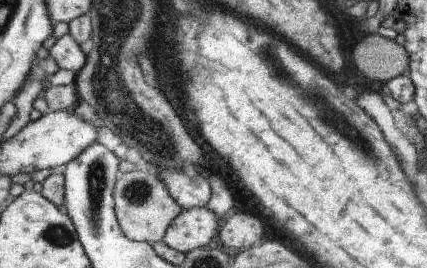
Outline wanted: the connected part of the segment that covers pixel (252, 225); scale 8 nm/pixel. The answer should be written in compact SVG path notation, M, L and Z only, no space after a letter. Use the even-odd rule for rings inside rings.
M237 212L235 216L228 218L220 228L220 240L224 246L231 250L243 250L255 244L255 240L261 240L265 234L263 222L253 214L247 212Z

